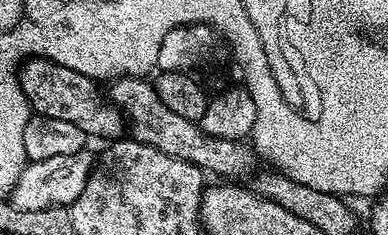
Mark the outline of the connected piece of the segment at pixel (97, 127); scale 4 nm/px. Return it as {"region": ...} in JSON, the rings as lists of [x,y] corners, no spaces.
{"region":[[[39,58],[27,59],[18,73],[22,94],[26,94],[28,107],[38,116],[58,118],[61,122],[74,122],[85,137],[101,136],[104,142],[119,140],[125,135],[126,121],[124,113],[112,103],[107,95],[100,93],[101,85],[89,76],[78,74],[58,62]]]}

